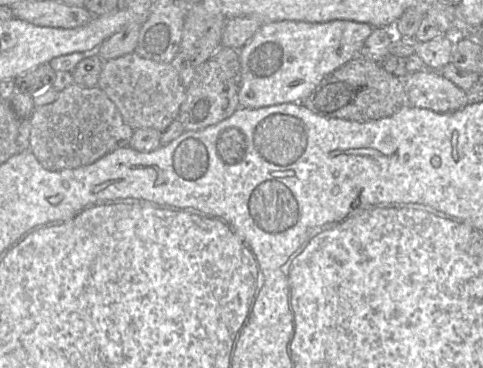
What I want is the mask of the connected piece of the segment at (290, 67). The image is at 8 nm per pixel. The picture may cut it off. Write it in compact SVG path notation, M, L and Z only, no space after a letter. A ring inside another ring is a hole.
M292 20L265 22L253 38L239 50L239 108L259 109L302 101L326 76L358 56L373 29L367 23L350 20L332 20L324 23Z

